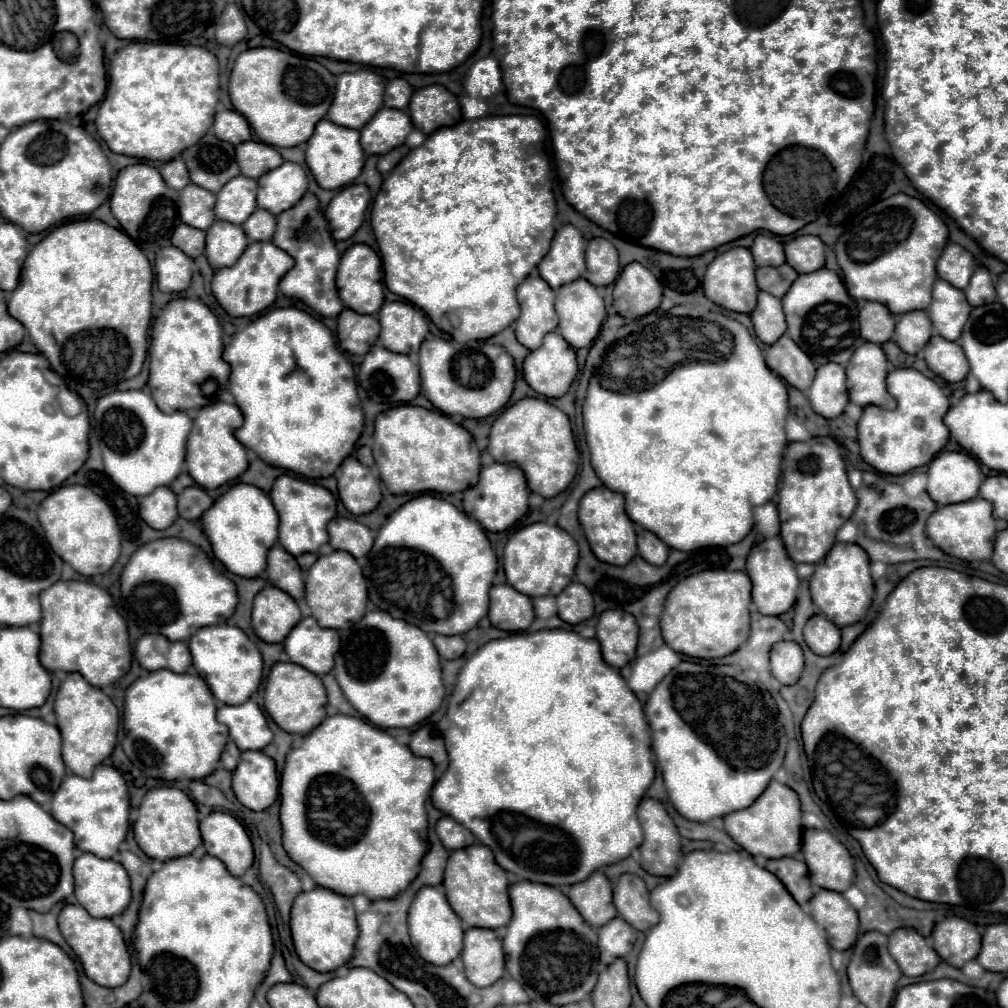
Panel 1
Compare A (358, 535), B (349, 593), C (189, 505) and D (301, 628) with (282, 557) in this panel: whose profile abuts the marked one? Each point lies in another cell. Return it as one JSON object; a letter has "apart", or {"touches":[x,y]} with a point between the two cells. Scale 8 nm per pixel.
{"A":"apart","B":{"touches":[304,587]},"C":"apart","D":"apart"}

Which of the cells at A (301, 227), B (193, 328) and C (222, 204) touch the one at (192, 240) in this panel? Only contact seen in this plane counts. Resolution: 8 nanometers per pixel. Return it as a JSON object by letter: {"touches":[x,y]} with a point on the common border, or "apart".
{"A":"apart","B":"apart","C":"apart"}

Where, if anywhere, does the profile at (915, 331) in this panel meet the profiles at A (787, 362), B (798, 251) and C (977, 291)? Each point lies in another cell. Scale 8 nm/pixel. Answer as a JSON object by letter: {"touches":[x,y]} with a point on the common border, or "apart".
{"A":"apart","B":"apart","C":"apart"}

